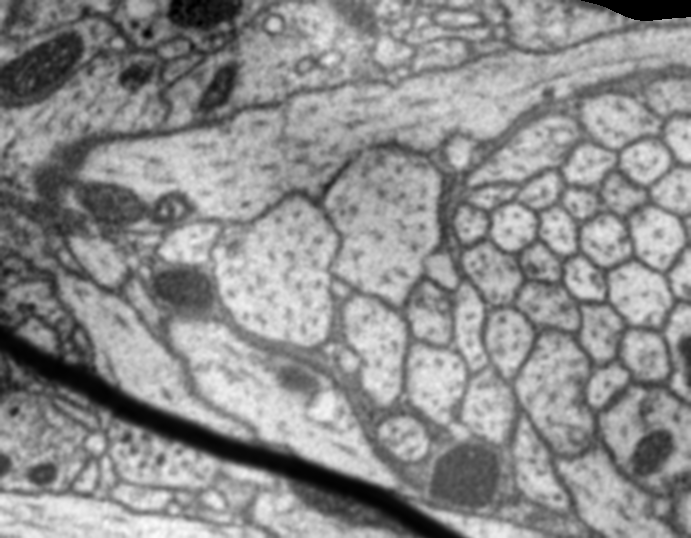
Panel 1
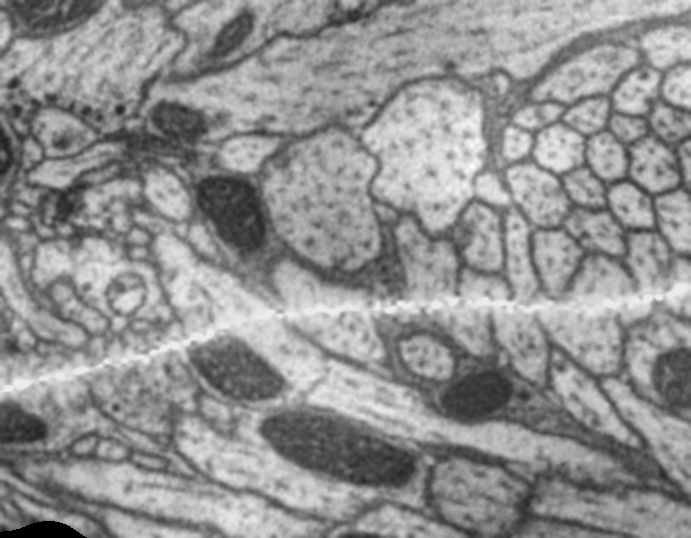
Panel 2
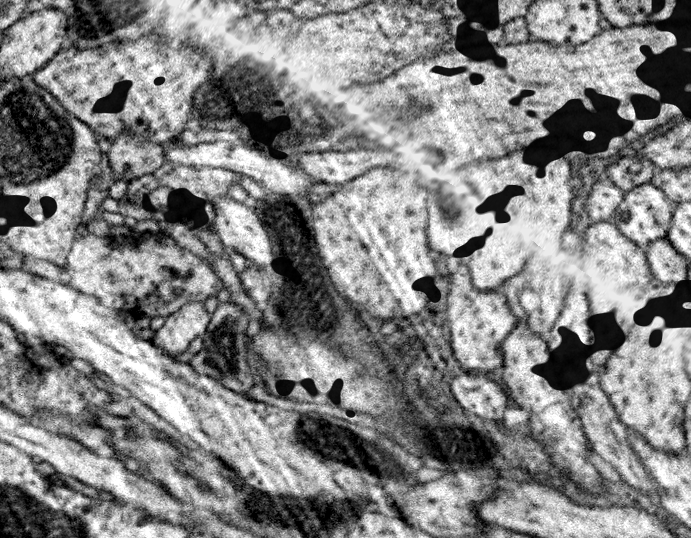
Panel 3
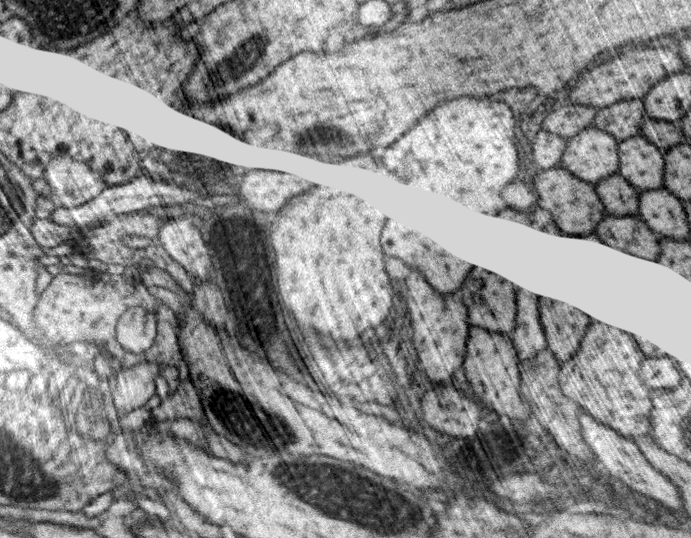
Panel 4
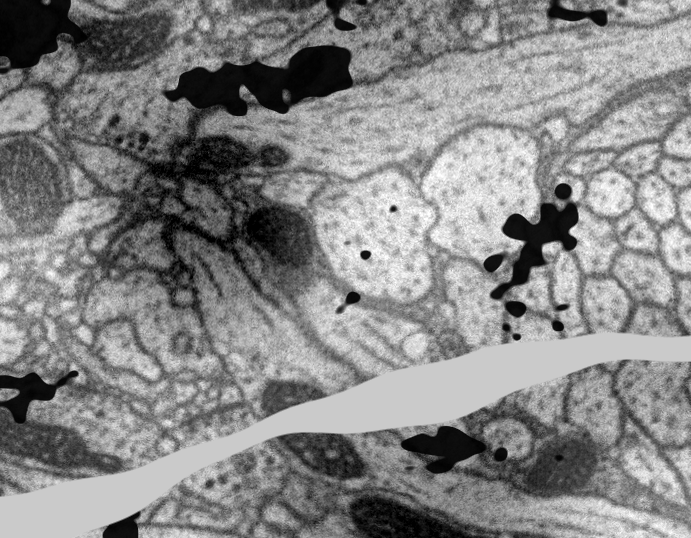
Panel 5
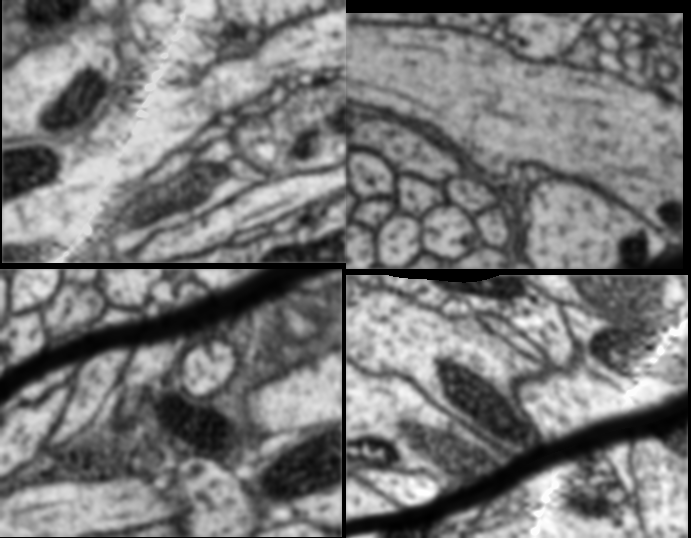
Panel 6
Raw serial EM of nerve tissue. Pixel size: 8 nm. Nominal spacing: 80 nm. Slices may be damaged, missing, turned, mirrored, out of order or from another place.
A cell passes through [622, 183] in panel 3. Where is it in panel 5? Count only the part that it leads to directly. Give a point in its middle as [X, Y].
[583, 165]

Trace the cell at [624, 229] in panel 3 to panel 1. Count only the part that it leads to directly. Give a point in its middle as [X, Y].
[511, 228]

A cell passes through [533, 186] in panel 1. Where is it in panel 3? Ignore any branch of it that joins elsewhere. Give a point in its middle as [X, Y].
[682, 184]

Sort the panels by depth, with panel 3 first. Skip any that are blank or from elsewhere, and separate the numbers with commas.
3, 6, 4, 2, 5, 1

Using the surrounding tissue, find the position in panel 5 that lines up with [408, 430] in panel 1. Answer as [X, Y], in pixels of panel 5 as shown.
[513, 423]

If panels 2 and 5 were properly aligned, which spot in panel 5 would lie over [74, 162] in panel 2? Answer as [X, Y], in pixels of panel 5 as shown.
[129, 197]

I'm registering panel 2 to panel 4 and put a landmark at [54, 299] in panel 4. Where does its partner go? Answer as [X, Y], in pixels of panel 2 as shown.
[41, 269]

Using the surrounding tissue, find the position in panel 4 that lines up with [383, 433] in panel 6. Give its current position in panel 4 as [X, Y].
[311, 119]

